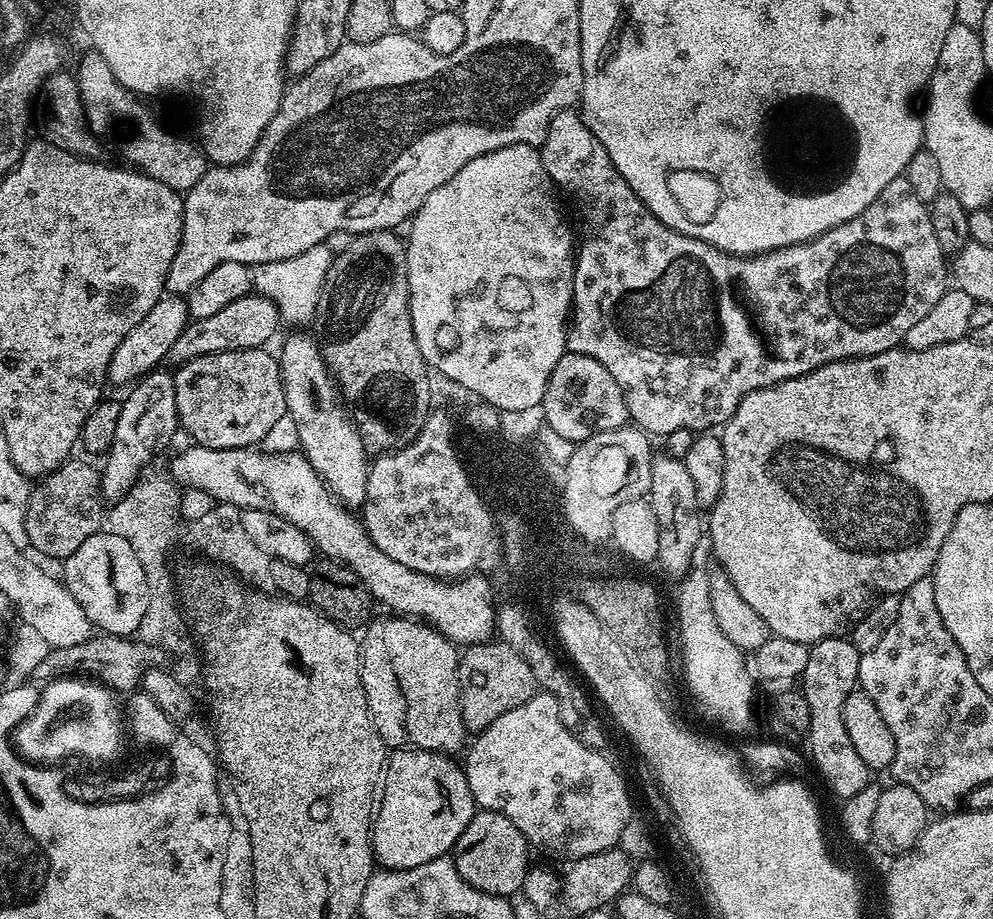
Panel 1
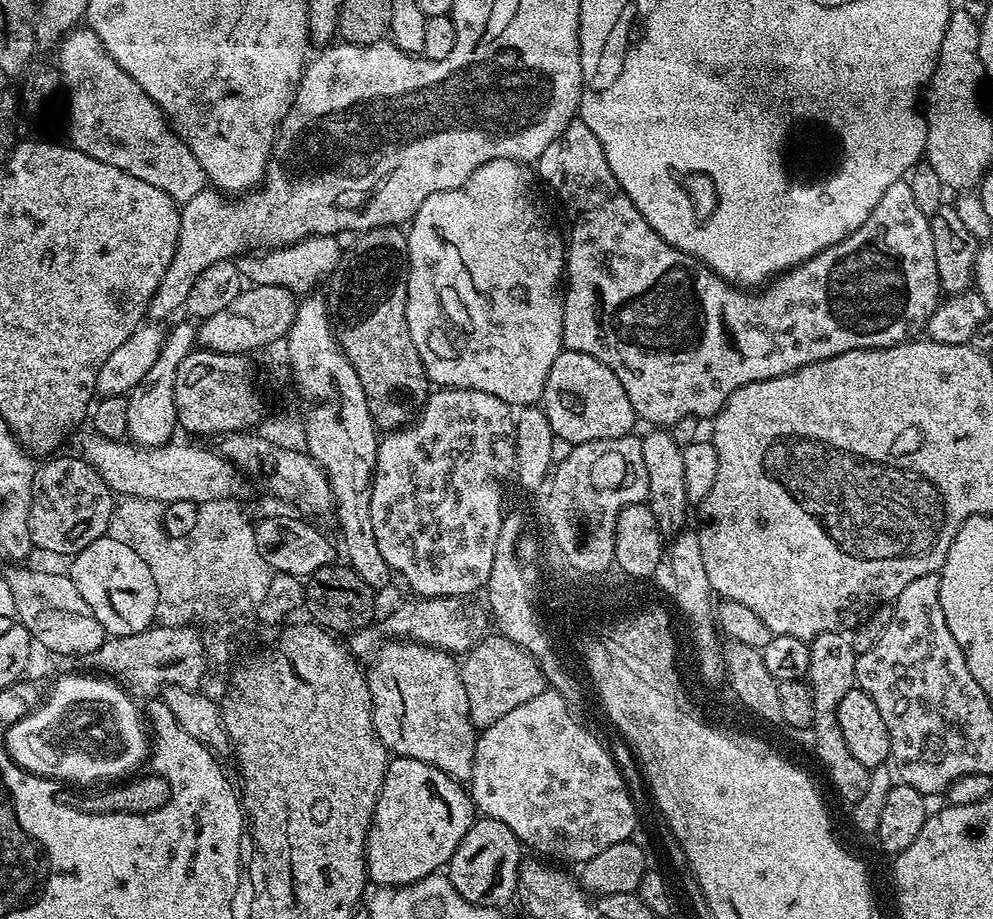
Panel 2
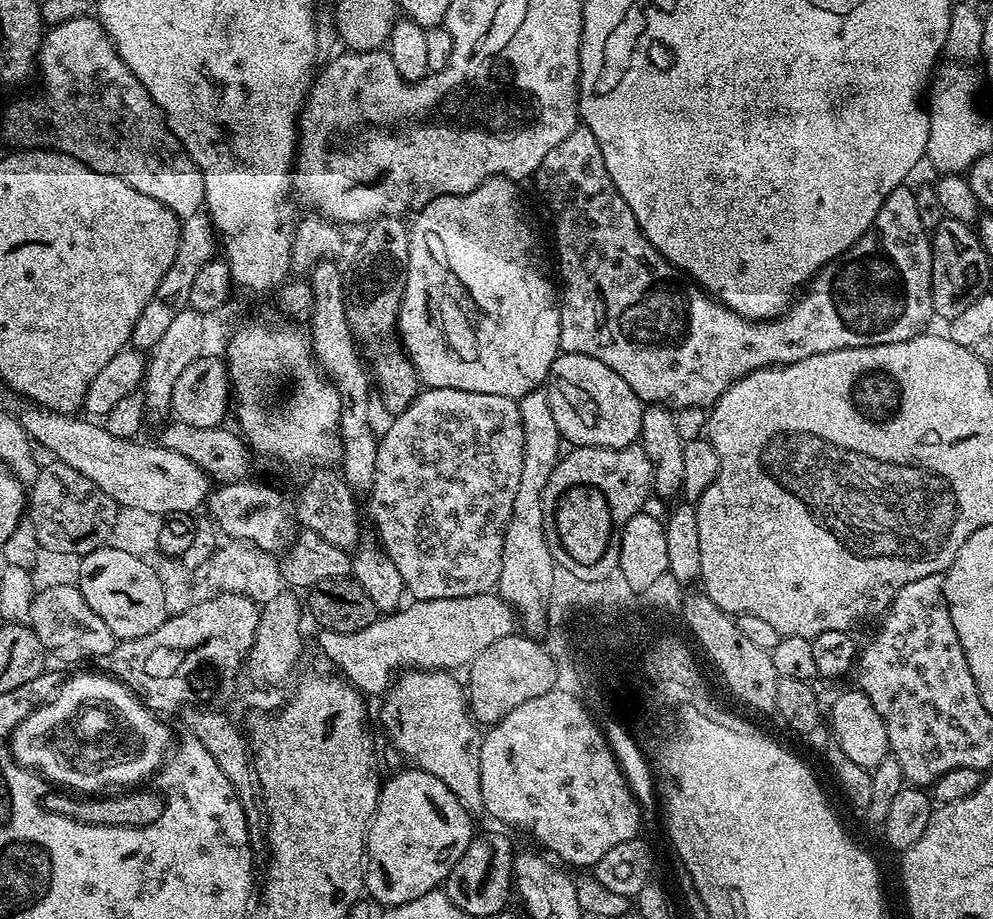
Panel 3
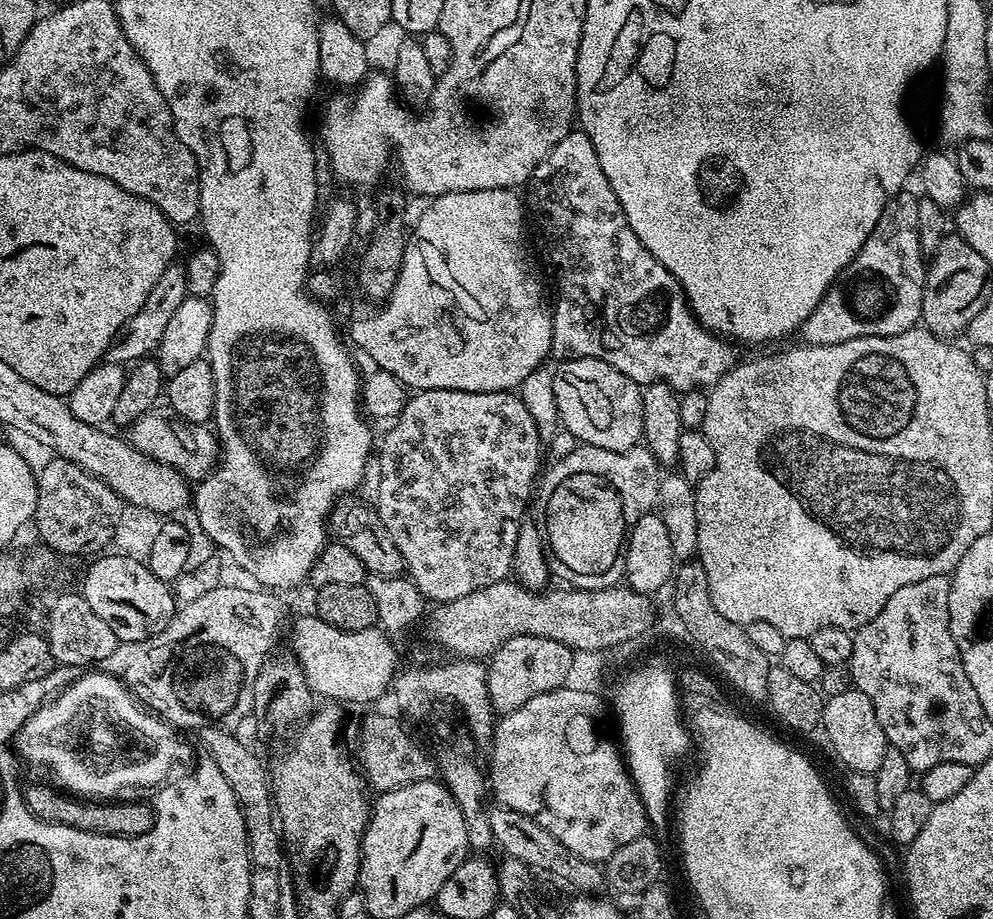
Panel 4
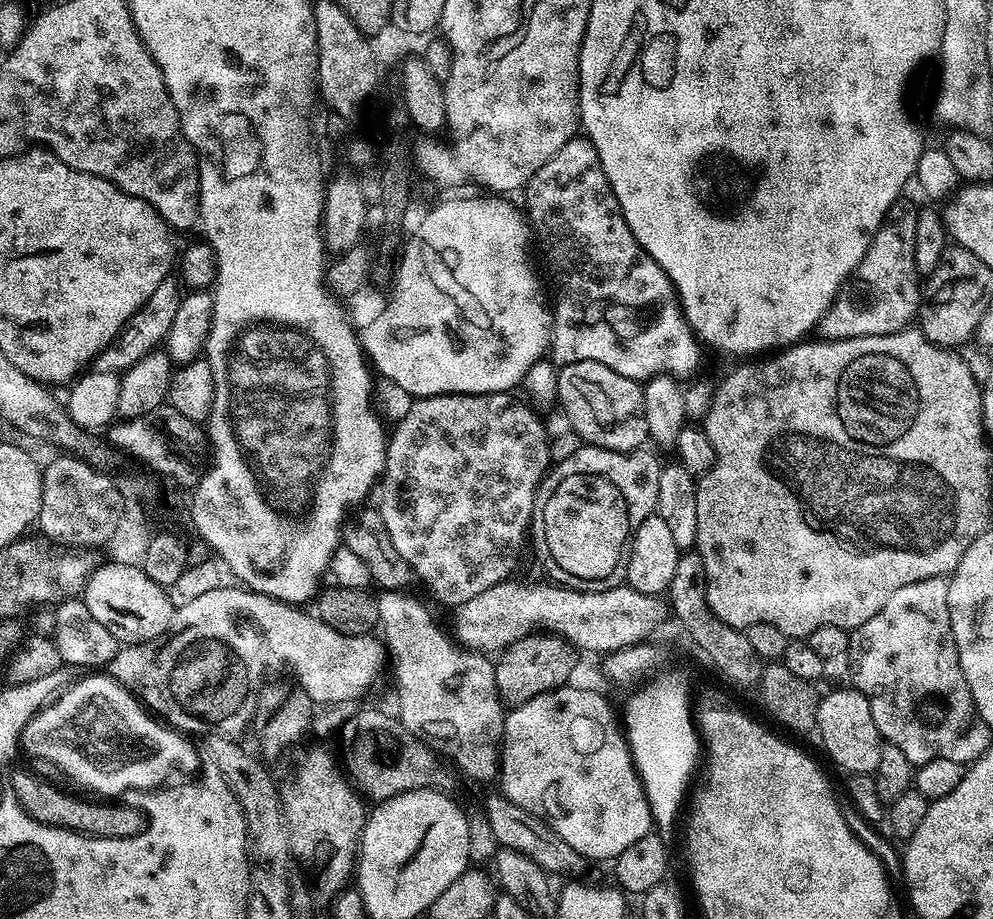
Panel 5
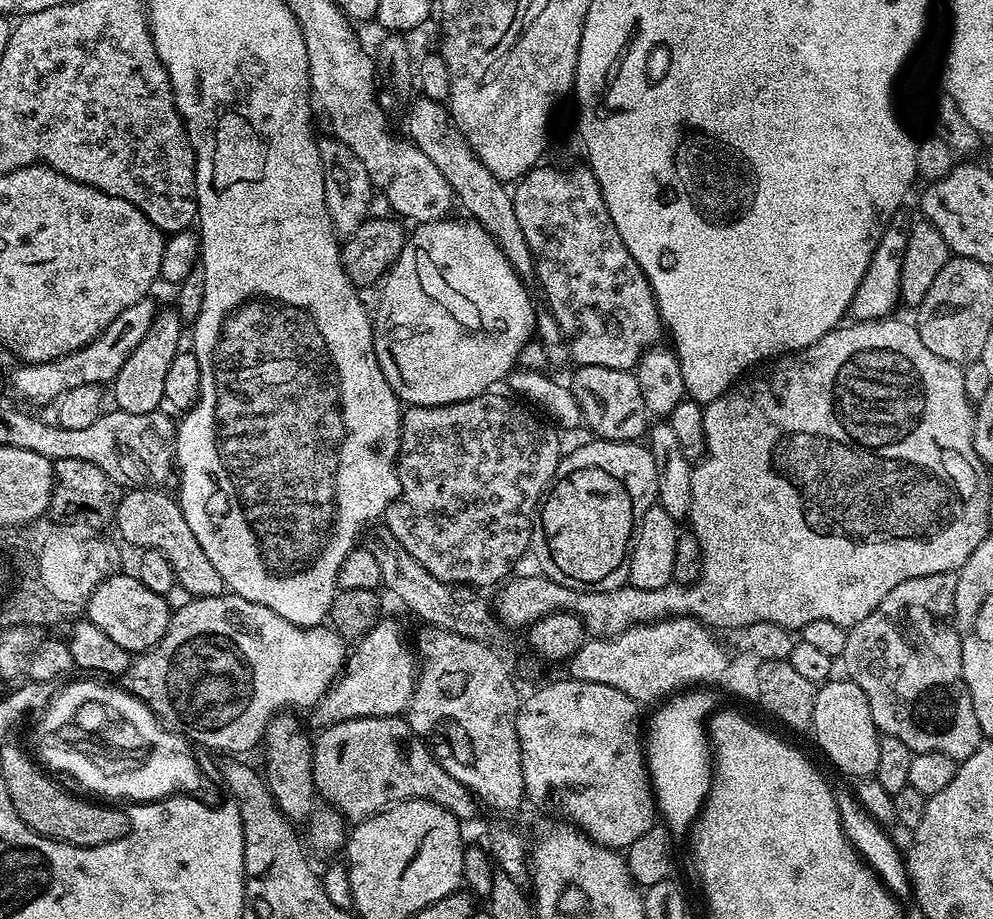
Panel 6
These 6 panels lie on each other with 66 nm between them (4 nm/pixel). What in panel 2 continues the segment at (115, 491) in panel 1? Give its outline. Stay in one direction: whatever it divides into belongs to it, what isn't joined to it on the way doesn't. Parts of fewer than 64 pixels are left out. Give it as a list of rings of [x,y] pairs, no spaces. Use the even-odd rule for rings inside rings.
[[[189,321],[176,325],[167,331],[158,359],[150,366],[150,371],[129,395],[127,410],[127,437],[137,447],[156,448],[169,443],[178,430],[177,407],[174,406],[174,381],[178,367],[191,353],[197,343],[197,329]]]

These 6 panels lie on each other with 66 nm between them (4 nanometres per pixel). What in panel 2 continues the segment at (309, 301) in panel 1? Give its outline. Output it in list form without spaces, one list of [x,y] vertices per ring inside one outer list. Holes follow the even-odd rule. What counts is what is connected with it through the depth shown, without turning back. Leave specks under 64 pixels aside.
[[[307,236],[305,239],[300,240],[298,243],[290,244],[284,248],[280,249],[271,249],[268,251],[265,251],[261,254],[245,254],[240,257],[237,257],[235,259],[235,264],[238,266],[238,272],[241,277],[245,279],[247,283],[250,283],[251,285],[278,285],[280,287],[284,287],[291,291],[292,293],[295,293],[297,295],[305,295],[307,293],[312,292],[317,286],[318,282],[321,280],[321,282],[332,272],[334,272],[337,268],[337,266],[340,264],[340,261],[343,259],[343,249],[341,249],[338,244],[335,236]]]

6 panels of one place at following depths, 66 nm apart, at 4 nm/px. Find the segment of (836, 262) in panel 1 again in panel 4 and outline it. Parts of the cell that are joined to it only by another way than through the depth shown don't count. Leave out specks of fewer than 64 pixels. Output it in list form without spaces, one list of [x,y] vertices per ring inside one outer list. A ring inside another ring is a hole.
[[[582,130],[568,132],[566,138],[562,138],[562,142],[558,142],[558,146],[554,146],[554,150],[550,150],[550,154],[546,154],[546,158],[542,158],[542,162],[528,179],[526,191],[528,191],[529,201],[527,200],[527,203],[530,205],[531,215],[532,212],[536,215],[536,224],[540,227],[541,234],[548,239],[548,260],[552,263],[553,270],[557,272],[556,304],[554,300],[552,308],[551,351],[553,357],[557,356],[555,358],[557,361],[598,358],[602,362],[614,366],[614,370],[626,374],[626,378],[630,378],[636,384],[641,386],[658,383],[669,384],[680,394],[693,390],[711,389],[712,385],[717,384],[730,369],[736,367],[738,357],[736,357],[735,350],[731,348],[733,345],[725,337],[708,331],[692,315],[692,305],[688,297],[684,295],[683,286],[676,281],[674,274],[670,274],[670,270],[666,270],[666,266],[662,266],[662,262],[658,262],[658,258],[654,258],[654,254],[650,254],[650,250],[646,250],[646,246],[642,246],[638,234],[634,234],[634,230],[622,210],[622,202],[618,202],[618,194],[614,194],[614,190],[602,170],[602,162],[598,162],[594,142],[590,142],[590,138],[585,132]],[[901,190],[889,200],[878,218],[878,226],[866,238],[862,250],[858,250],[850,263],[838,277],[838,286],[828,289],[818,306],[804,323],[802,338],[804,344],[837,344],[850,342],[854,338],[867,336],[893,336],[917,327],[921,323],[924,277],[926,275],[926,253],[918,242],[918,199],[908,190]]]

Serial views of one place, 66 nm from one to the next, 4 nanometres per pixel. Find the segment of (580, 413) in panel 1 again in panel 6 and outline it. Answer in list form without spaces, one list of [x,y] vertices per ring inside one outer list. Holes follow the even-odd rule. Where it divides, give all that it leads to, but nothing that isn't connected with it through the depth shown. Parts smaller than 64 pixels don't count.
[[[590,366],[575,369],[576,377],[570,381],[570,389],[581,408],[583,423],[592,429],[601,440],[623,440],[636,442],[648,432],[650,413],[642,398],[635,375],[623,368]]]

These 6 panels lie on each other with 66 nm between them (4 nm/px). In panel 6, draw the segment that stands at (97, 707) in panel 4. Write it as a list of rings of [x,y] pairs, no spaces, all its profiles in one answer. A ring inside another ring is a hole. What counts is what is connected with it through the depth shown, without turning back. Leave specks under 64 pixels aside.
[[[84,678],[82,682],[74,682],[64,687],[50,702],[48,708],[45,710],[35,732],[34,740],[36,742],[37,759],[41,765],[44,765],[49,771],[60,774],[63,768],[66,768],[66,776],[69,779],[75,779],[80,785],[86,789],[94,792],[93,795],[104,794],[107,799],[115,800],[114,798],[130,798],[132,802],[153,803],[161,801],[162,799],[171,797],[173,794],[196,794],[202,784],[202,772],[198,766],[198,762],[192,751],[191,743],[179,733],[173,732],[168,729],[159,720],[156,713],[150,711],[144,703],[141,702],[136,696],[132,695],[127,689],[123,687],[114,688],[112,686],[104,686],[98,682],[94,682],[92,678]]]

